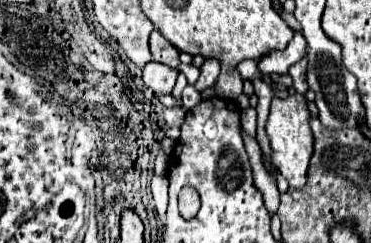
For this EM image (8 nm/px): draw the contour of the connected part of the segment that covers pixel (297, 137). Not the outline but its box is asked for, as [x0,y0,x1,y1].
[265,93,313,189]

